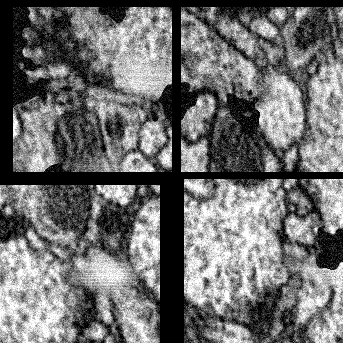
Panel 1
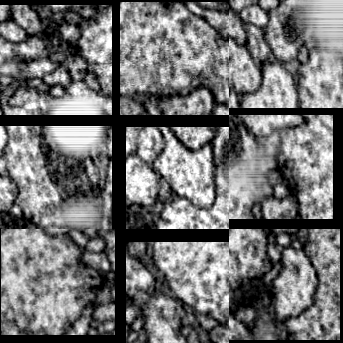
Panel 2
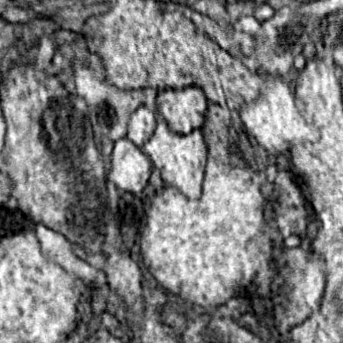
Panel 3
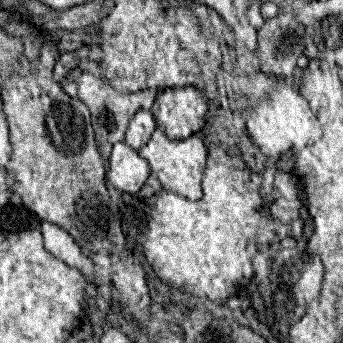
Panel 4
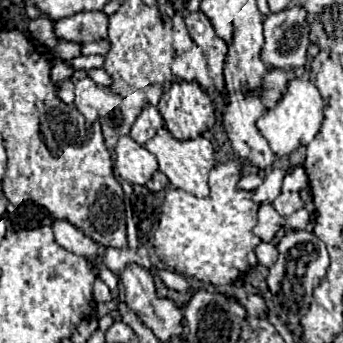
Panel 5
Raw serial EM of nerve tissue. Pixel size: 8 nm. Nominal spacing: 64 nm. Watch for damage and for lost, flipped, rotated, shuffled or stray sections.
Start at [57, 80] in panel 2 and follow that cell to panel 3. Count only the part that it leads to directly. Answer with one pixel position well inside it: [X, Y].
[64, 57]

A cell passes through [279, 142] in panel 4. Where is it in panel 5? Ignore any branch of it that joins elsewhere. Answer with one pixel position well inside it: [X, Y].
[295, 121]

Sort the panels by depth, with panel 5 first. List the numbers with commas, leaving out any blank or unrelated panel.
5, 4, 3, 2, 1

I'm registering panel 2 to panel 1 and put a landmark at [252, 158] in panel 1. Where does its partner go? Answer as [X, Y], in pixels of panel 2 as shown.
[233, 142]

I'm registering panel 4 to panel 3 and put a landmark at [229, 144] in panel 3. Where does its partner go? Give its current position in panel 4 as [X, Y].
[229, 146]

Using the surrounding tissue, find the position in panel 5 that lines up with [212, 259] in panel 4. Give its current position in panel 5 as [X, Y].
[217, 250]

